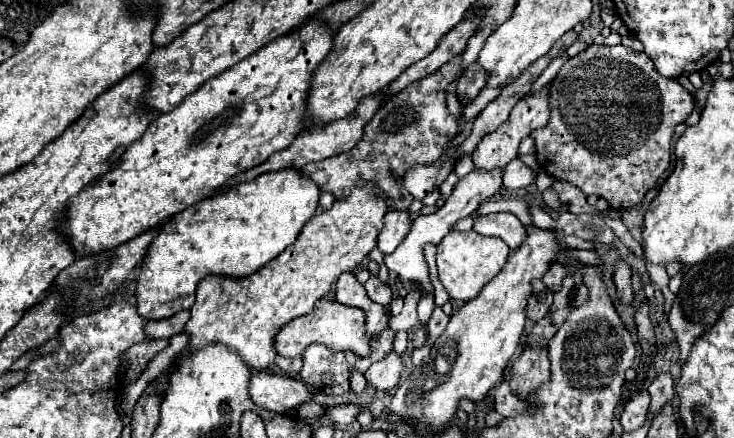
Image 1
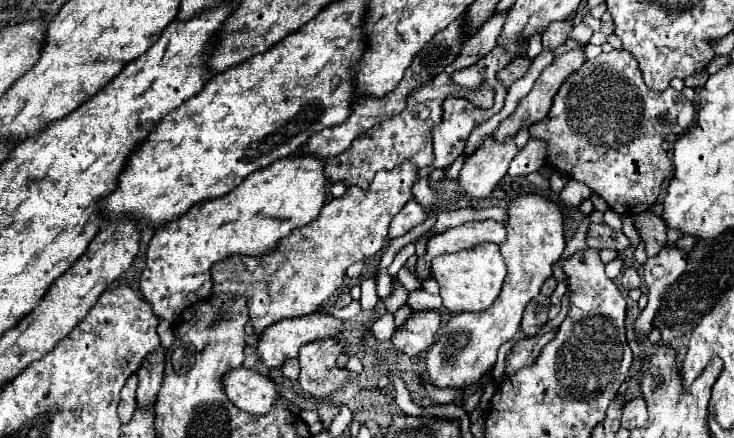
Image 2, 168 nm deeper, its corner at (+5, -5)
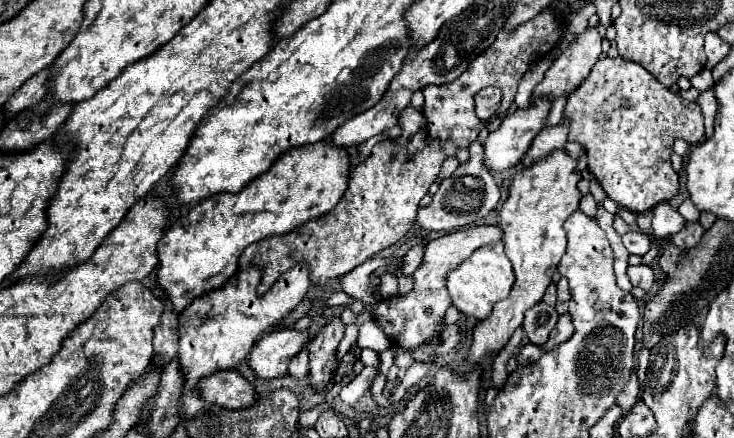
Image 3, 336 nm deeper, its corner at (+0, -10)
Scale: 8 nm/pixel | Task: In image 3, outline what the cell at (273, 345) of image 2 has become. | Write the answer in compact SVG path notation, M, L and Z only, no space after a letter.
M283 328L263 336L253 348L249 356L249 366L261 378L279 378L287 374L289 360L305 348L309 342L307 330Z

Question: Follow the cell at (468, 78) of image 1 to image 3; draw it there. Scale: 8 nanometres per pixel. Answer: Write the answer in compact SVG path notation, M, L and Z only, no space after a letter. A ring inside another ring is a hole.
M543 10L533 20L521 24L515 32L499 32L497 40L491 48L487 48L469 68L453 82L449 84L429 84L423 88L425 104L423 112L427 116L427 128L433 138L441 142L441 148L447 158L453 158L459 148L469 148L471 142L477 138L477 134L487 126L487 122L479 120L475 114L473 96L485 88L485 86L501 86L503 88L503 102L507 102L507 110L517 94L519 80L527 72L529 64L533 64L537 58L543 58L549 50L553 50L563 34L563 26L549 10ZM507 86L507 88L505 88Z

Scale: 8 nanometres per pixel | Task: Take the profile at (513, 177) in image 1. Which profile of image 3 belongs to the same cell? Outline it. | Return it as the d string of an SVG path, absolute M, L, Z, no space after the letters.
M563 120L553 126L553 128L543 128L535 140L531 142L531 148L527 150L525 158L521 160L521 166L527 168L527 166L533 166L535 160L541 160L549 154L553 154L555 150L563 150L567 144L567 128L563 124Z

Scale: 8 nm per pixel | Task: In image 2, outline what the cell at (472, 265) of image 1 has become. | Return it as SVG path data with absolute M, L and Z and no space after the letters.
M480 243L472 249L464 249L450 255L440 255L432 261L432 275L440 285L440 297L444 299L444 309L452 313L464 311L484 311L500 295L506 263L500 255L500 247L494 243Z

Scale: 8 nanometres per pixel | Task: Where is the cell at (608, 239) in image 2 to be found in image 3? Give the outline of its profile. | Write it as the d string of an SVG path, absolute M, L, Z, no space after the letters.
M627 232L627 234L623 234L623 244L629 250L629 254L643 256L651 246L651 238L647 238L639 232Z

